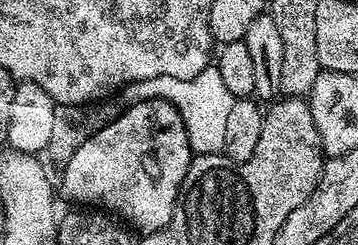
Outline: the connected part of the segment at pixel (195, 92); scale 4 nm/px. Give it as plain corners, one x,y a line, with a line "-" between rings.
210,65
199,73
199,77
180,79
179,77
151,77
140,79
138,83
130,83
124,88
125,103
132,105
142,103
148,99
162,99
175,109
183,117
183,125
187,129
189,148
194,155
220,155
224,152
226,140
226,122
230,116
231,107
234,103
233,94
227,89
223,77
219,77
219,69

